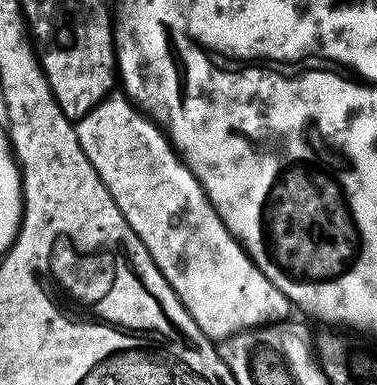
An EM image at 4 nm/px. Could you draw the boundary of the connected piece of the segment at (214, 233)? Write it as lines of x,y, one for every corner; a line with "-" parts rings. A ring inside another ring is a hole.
111,97
92,113
88,113
88,117
77,120
76,126
78,140
88,161
92,161
108,193
112,193
116,205
120,205
120,213
124,213
128,225
140,237
168,285
172,285
184,309
188,309
192,321
200,325
202,332
211,341
228,339
256,327
285,323
291,318
292,304
289,297
280,293
280,289
276,289
276,285
272,285
272,281
268,281
268,277
264,277
262,270
251,261
242,244
226,228
210,204
198,178
175,151
165,130
153,119
143,115
129,99

